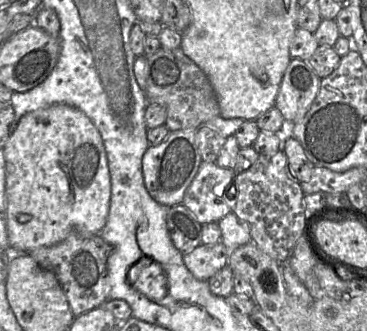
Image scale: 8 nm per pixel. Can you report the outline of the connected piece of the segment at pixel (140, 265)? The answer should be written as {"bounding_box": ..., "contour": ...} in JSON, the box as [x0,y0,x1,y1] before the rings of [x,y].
{"bounding_box":[127,257,168,302],"contour":[[[144,257],[134,264],[127,278],[134,289],[152,302],[160,302],[168,293],[168,278],[164,269],[149,257]]]}

